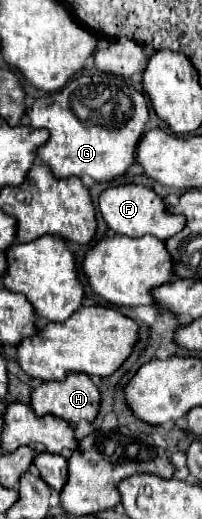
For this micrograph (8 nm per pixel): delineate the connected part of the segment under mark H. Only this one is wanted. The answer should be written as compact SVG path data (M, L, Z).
M85 373L67 375L65 381L41 383L31 393L31 409L71 423L93 421L99 413L101 391Z

